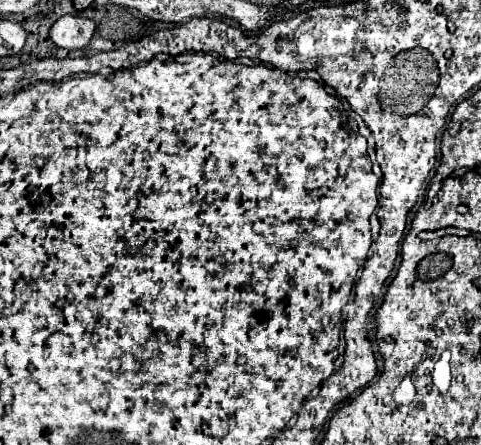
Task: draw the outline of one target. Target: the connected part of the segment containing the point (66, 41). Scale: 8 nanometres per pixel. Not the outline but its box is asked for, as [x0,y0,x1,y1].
[50,16,96,50]

